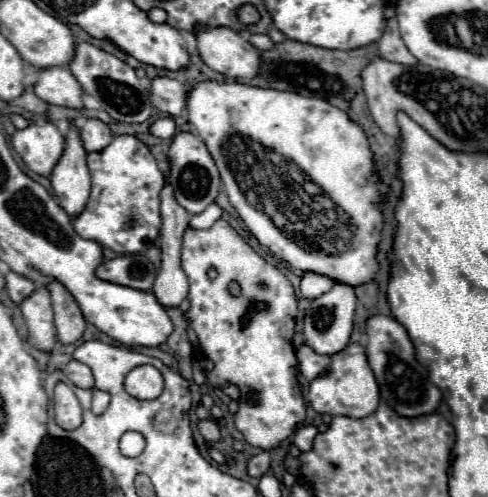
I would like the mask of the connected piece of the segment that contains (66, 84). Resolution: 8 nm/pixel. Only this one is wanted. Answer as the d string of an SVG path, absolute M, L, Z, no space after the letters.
M67 67L41 69L37 73L39 81L35 83L35 93L39 99L43 99L49 105L85 109L83 89Z

